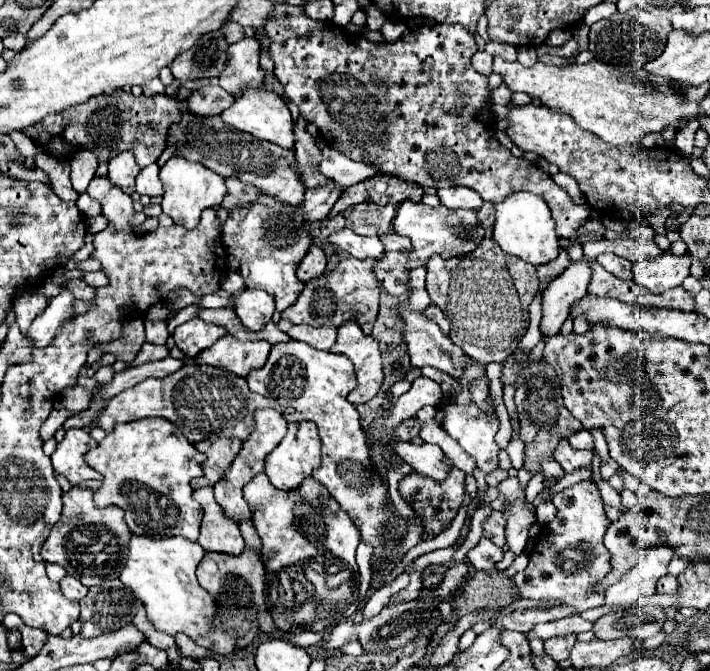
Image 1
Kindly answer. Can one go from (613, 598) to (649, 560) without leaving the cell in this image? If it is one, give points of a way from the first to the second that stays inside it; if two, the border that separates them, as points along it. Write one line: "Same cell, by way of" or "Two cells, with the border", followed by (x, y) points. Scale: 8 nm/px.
Same cell, by way of (633, 583)

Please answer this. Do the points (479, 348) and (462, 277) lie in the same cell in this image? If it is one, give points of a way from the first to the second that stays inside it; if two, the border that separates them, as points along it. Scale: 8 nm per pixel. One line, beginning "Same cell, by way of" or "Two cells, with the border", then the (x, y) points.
Same cell, by way of (471, 318)

